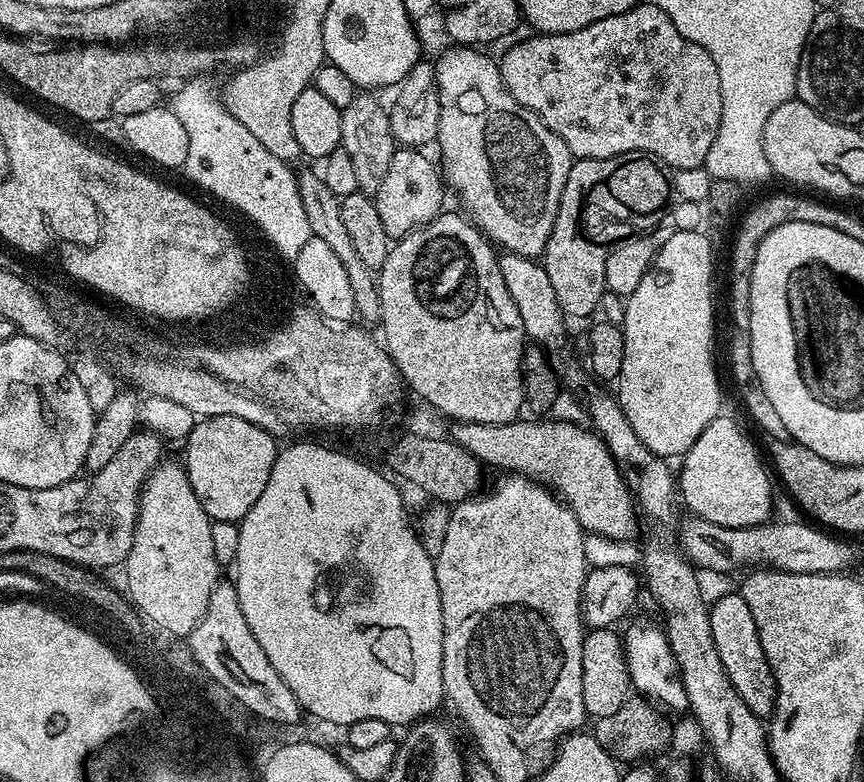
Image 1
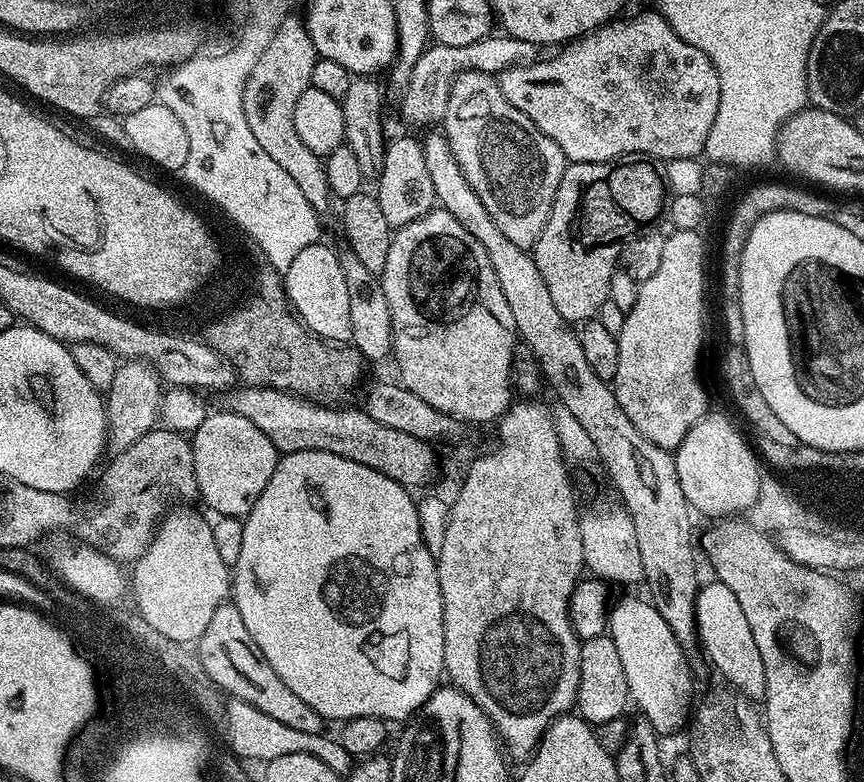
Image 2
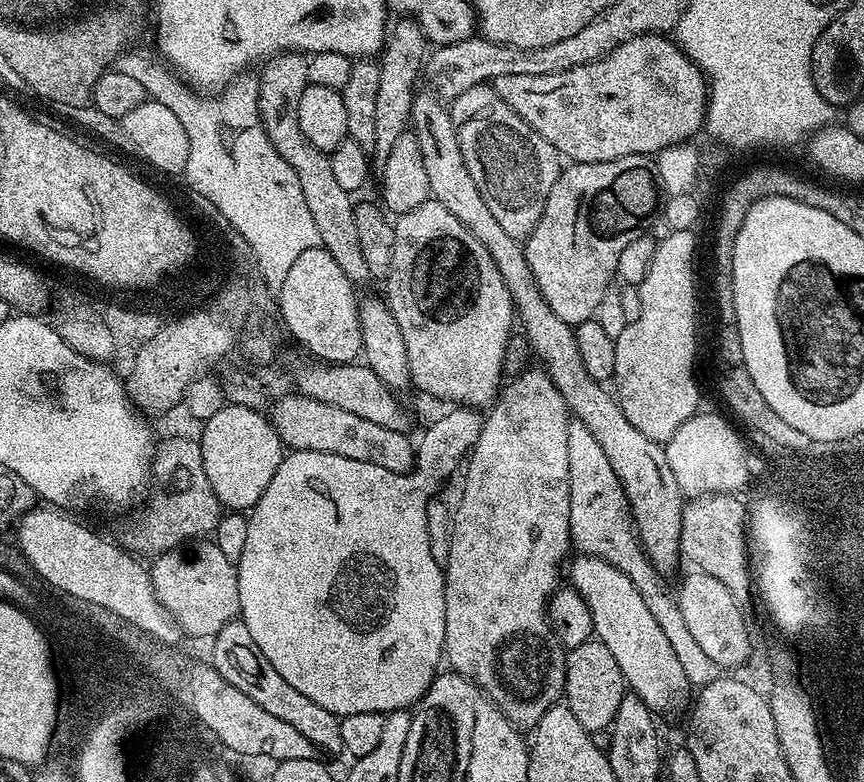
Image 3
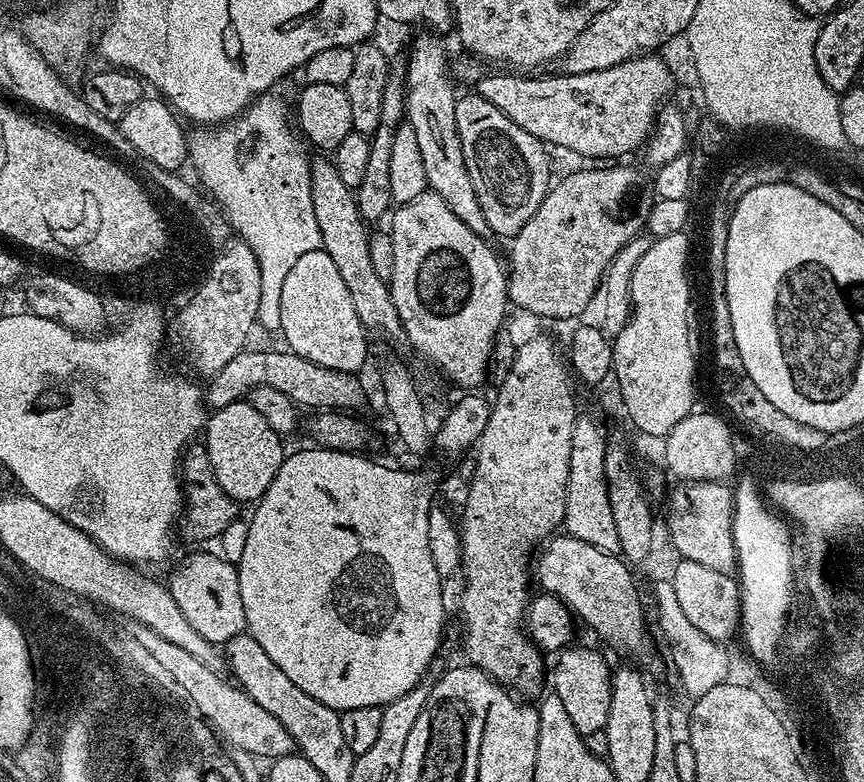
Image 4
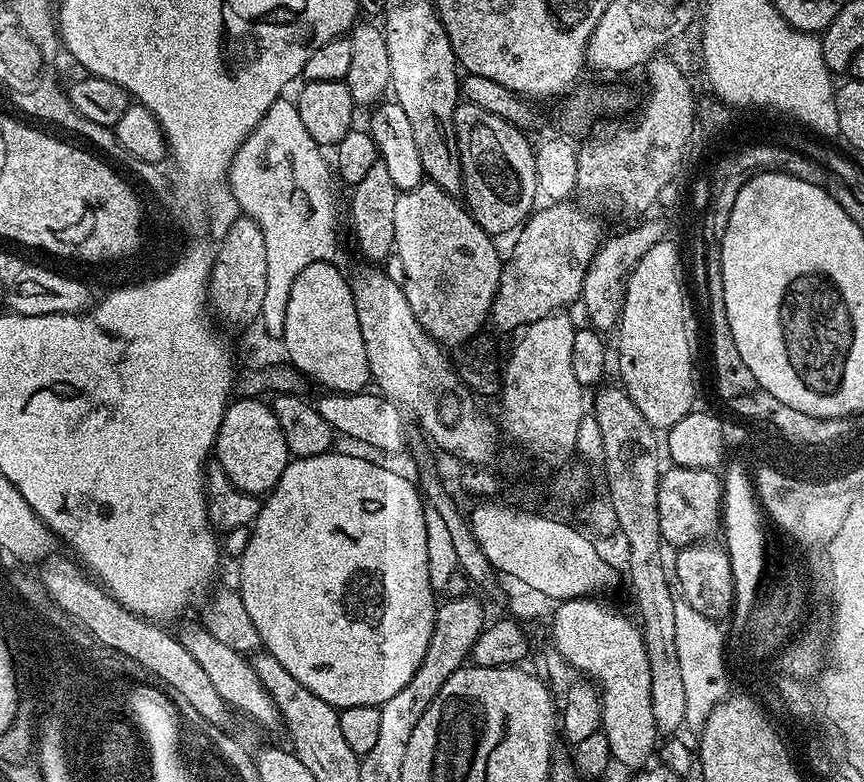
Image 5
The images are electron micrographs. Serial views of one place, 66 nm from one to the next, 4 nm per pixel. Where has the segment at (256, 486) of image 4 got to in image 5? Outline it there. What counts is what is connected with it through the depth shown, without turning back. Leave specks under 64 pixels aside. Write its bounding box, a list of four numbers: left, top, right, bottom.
[214,398,290,496]

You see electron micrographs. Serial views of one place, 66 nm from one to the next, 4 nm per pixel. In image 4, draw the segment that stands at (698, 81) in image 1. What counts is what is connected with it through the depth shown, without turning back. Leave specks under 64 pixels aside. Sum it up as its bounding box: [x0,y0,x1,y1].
[475,54,672,162]

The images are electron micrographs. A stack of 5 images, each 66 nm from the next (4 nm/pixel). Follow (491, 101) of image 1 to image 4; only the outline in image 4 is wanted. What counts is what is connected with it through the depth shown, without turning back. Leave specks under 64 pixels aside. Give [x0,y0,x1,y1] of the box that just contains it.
[456,94,553,238]

